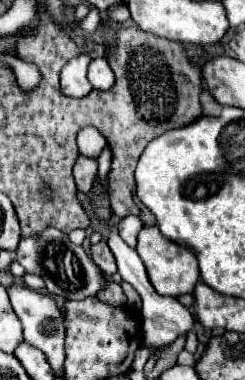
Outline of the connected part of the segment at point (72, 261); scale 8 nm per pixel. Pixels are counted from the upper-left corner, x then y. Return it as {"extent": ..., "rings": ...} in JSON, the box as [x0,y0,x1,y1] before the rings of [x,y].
{"extent":[17,228,105,300],"rings":[[[47,228],[35,238],[21,238],[17,248],[17,262],[27,272],[43,276],[47,292],[53,294],[57,300],[89,298],[95,296],[105,286],[105,276],[101,274],[101,270],[97,270],[97,266],[85,254],[85,250],[81,246],[75,246],[67,238],[67,234],[59,232],[57,228]]]}

